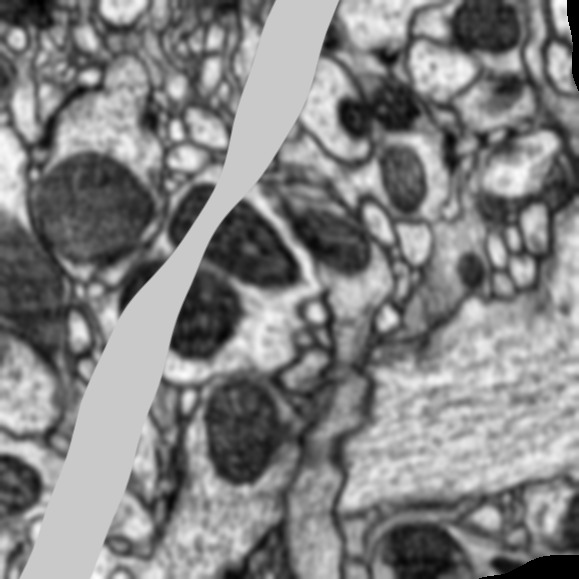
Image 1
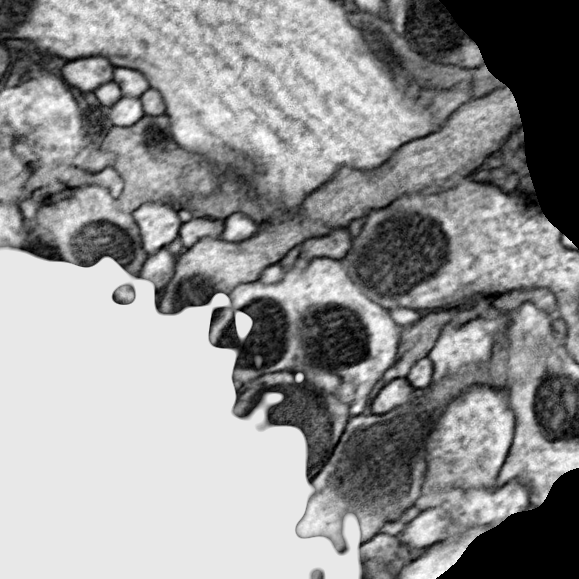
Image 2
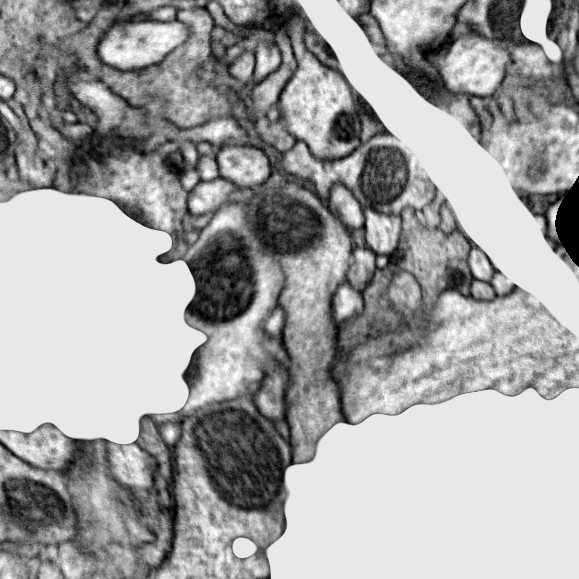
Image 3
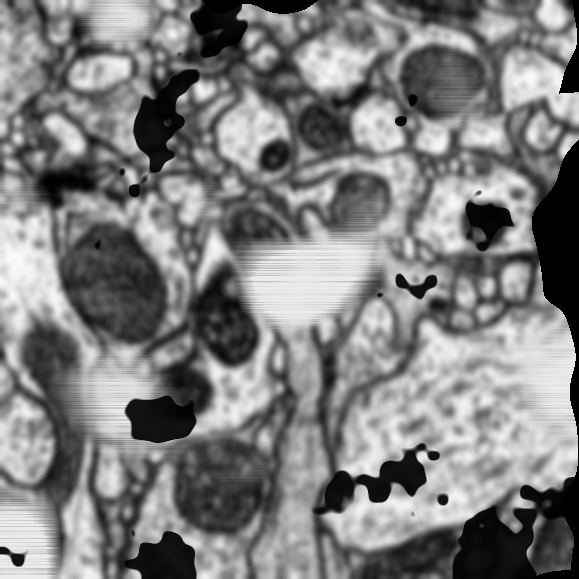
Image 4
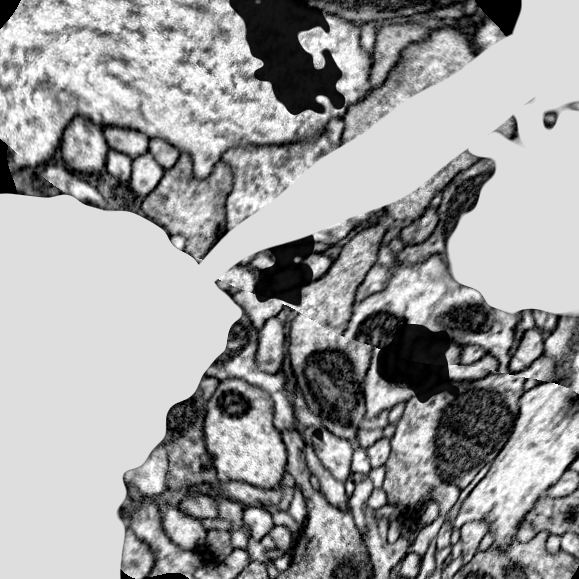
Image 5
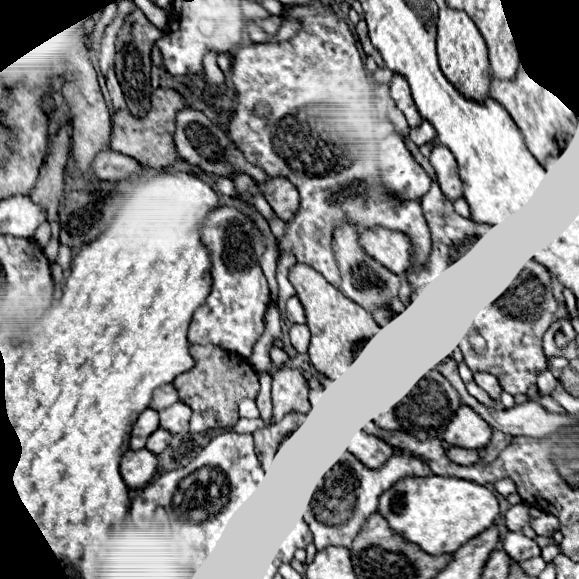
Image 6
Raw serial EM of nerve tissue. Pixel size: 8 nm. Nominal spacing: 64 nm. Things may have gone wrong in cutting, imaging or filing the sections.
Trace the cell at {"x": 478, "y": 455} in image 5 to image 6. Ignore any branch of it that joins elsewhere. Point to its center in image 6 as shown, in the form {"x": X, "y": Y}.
{"x": 510, "y": 306}

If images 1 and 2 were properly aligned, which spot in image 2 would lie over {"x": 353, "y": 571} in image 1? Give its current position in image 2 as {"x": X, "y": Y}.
{"x": 484, "y": 81}

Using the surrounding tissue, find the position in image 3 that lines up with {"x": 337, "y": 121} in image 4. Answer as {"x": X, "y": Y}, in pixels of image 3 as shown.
{"x": 425, "y": 69}

